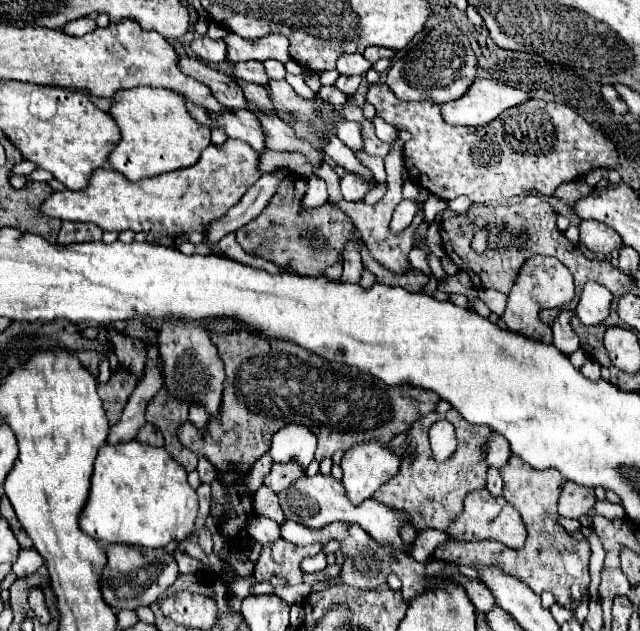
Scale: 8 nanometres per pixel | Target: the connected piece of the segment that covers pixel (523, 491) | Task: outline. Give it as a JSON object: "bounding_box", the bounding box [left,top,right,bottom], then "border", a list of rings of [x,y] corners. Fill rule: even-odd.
{"bounding_box":[434,457,590,609],"border":[[[510,457],[508,465],[500,469],[504,479],[504,499],[518,507],[528,539],[522,549],[511,549],[496,541],[446,541],[436,547],[434,557],[454,561],[458,565],[466,565],[472,569],[488,569],[496,567],[508,575],[514,575],[522,583],[526,583],[536,595],[542,591],[550,591],[558,605],[566,609],[576,609],[584,595],[588,595],[590,573],[588,573],[588,559],[590,559],[590,545],[572,539],[558,523],[556,523],[556,505],[560,491],[566,479],[556,469],[532,469],[528,463],[520,461],[518,457]]]}

